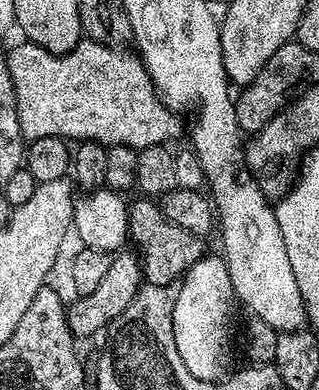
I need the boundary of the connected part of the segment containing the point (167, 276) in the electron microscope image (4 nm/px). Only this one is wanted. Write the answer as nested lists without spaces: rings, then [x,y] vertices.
[[[140,199],[129,208],[129,241],[137,244],[141,270],[150,285],[171,285],[180,282],[186,271],[201,257],[206,256],[206,238],[191,235],[183,227],[175,227],[161,211],[160,204],[153,199]]]

